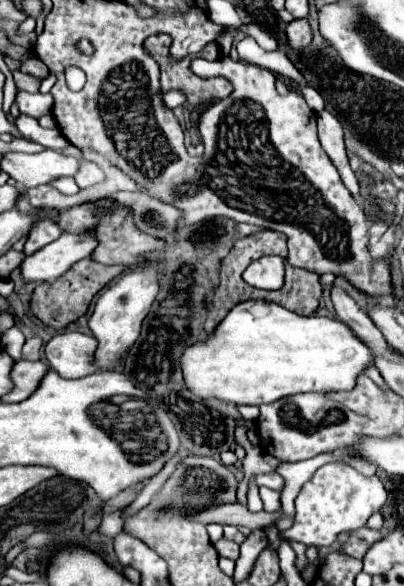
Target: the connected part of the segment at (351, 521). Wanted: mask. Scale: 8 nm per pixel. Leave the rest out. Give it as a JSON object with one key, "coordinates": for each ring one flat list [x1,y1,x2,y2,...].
{"coordinates":[[329,463,315,471,311,481,307,481,295,499,295,523,291,529,281,531,289,541,299,541,303,545,329,547,341,531,355,531,367,523,371,513,379,511,387,499,387,491,377,475,365,477,357,469,343,463]]}

